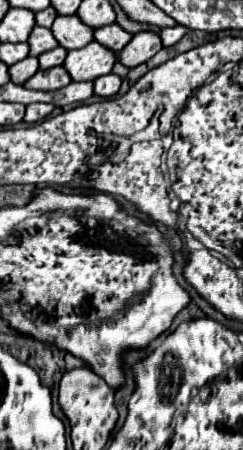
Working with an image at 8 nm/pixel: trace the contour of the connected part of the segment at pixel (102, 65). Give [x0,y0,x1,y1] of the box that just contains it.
[62,41,116,81]

